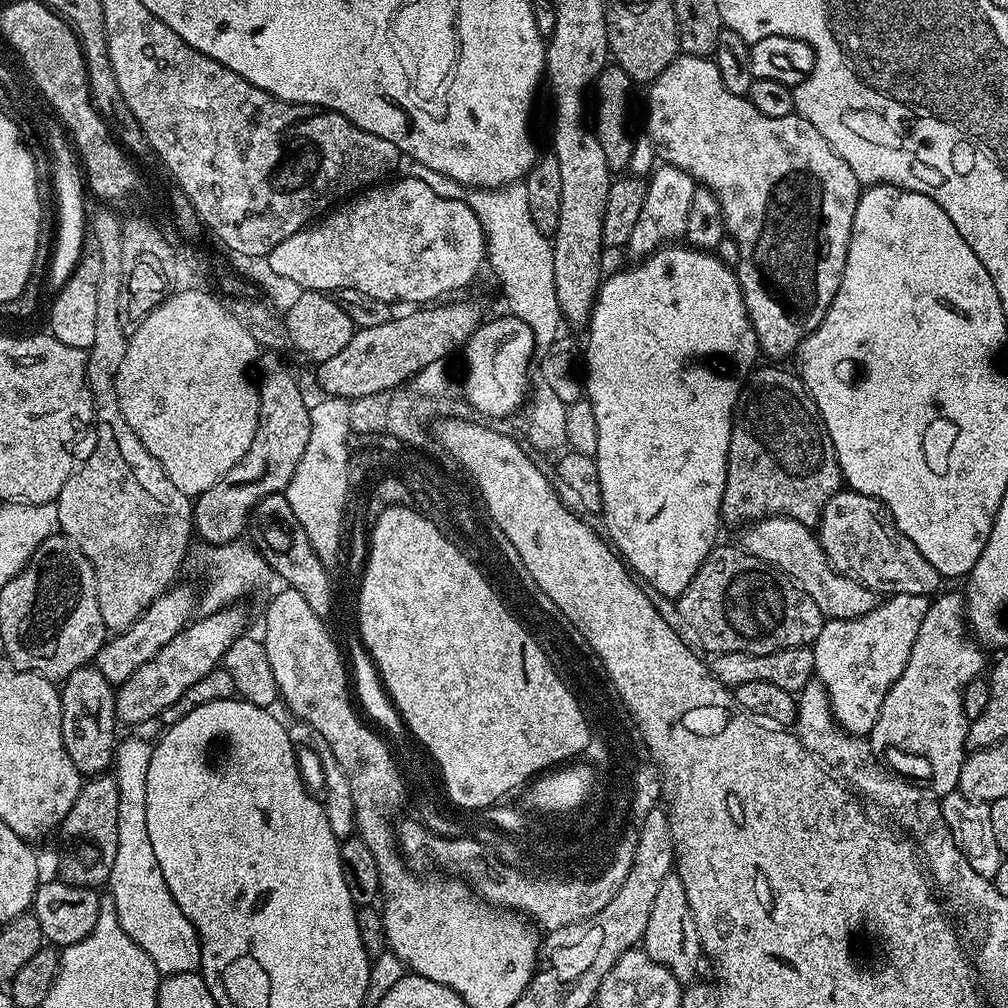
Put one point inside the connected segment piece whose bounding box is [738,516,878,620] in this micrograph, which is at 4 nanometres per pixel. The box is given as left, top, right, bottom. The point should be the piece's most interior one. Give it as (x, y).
(792, 547)

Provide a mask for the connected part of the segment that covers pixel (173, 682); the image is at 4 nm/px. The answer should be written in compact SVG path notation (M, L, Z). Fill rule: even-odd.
M240 606L220 608L201 617L201 620L193 619L188 627L170 638L146 666L138 666L138 670L116 688L116 719L121 725L155 721L167 707L182 698L186 690L221 667L226 650L230 650L232 643L245 631L244 612Z

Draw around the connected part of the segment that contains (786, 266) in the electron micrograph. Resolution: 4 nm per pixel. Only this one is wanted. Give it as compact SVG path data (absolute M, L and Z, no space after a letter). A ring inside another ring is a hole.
M683 54L677 55L674 62L670 62L670 66L666 66L666 70L662 70L662 74L658 74L658 78L654 78L652 83L647 85L646 92L648 92L648 140L652 143L652 148L661 157L659 158L663 163L672 164L678 170L686 170L686 174L690 174L697 185L710 189L718 198L718 202L722 206L722 218L724 219L724 230L727 235L734 238L734 242L738 242L738 262L734 269L740 289L742 290L742 298L746 302L746 310L748 317L752 323L752 328L756 331L756 343L759 351L764 352L768 356L788 356L799 349L800 343L809 336L816 327L822 322L822 318L826 318L826 310L830 310L830 302L834 302L834 294L838 294L838 286L842 282L842 274L846 266L846 254L850 246L850 234L854 226L854 210L858 208L860 201L860 193L862 185L859 177L854 174L854 170L850 170L848 163L843 160L838 153L830 146L830 142L826 142L826 138L822 138L822 134L818 134L818 130L814 130L814 126L810 126L810 122L806 122L806 118L797 116L795 114L787 116L786 118L766 118L766 114L762 114L758 110L754 110L754 106L748 100L747 96L739 96L738 94L730 94L730 90L726 90L726 86L722 82L722 74L718 74L718 66L715 59L707 56L685 56Z

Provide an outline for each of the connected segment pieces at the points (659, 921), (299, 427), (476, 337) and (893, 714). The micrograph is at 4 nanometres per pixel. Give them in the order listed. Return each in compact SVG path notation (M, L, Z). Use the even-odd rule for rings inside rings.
M674 874L662 881L662 887L654 898L650 922L646 922L642 950L650 958L654 958L654 962L666 966L676 980L692 982L697 979L696 971L700 968L700 960L702 961L700 939L694 926L694 914L690 914L690 902L686 902L686 889L682 886L682 878Z
M268 352L259 357L258 372L260 368L260 380L258 376L258 387L260 389L260 425L254 434L254 442L250 442L250 450L238 462L238 466L226 470L210 490L195 497L192 506L192 523L197 537L200 536L208 543L208 546L228 544L237 539L247 529L248 518L251 516L254 506L262 502L275 492L283 493L288 487L290 478L294 478L294 470L298 470L298 462L302 462L302 454L306 454L306 442L310 442L310 414L312 409L308 406L305 389L292 377L290 369L284 365L284 360L274 353Z
M503 314L497 320L485 319L476 332L468 339L462 349L464 355L464 380L462 376L462 396L468 399L478 411L486 418L511 417L520 403L525 403L530 392L530 379L528 380L528 359L534 353L530 326L522 322L522 318L511 314Z
M941 591L929 603L926 618L918 630L914 646L910 646L910 658L906 658L906 670L890 686L884 699L878 722L872 727L870 743L881 761L895 775L919 782L937 797L955 792L960 787L960 771L964 765L968 744L968 715L964 712L964 688L971 680L981 679L985 649L966 631L966 600L956 592Z

